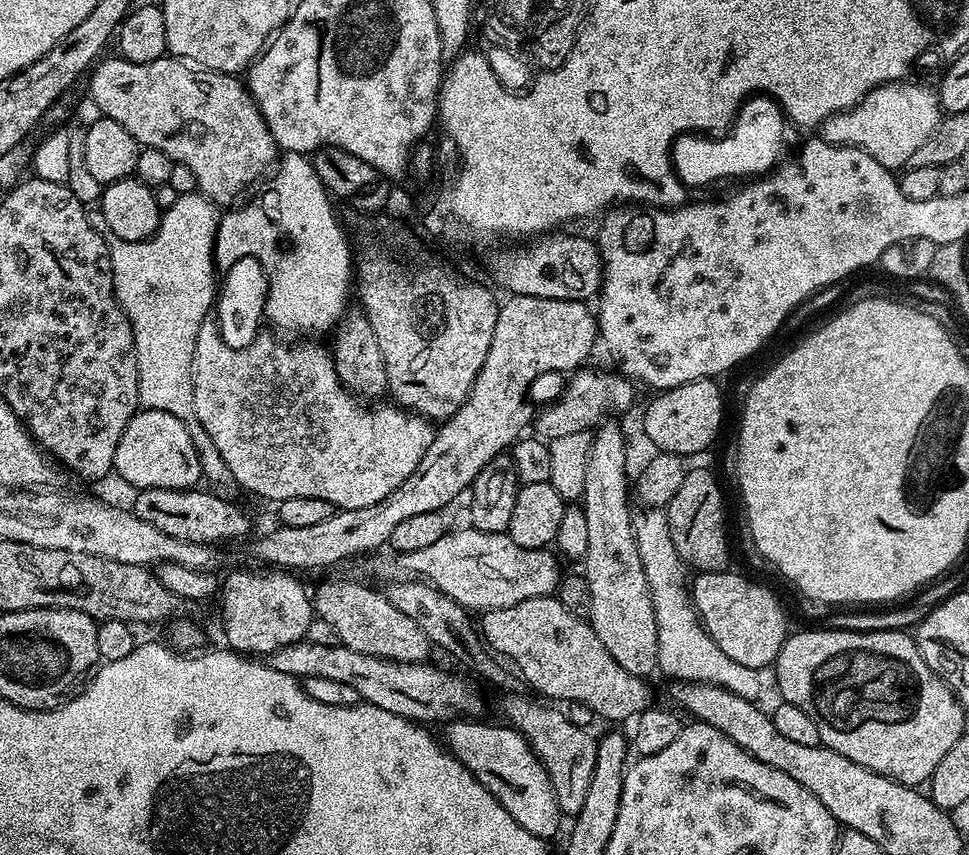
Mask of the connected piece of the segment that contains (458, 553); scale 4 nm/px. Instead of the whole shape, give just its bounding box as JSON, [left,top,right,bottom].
[376,526,562,614]

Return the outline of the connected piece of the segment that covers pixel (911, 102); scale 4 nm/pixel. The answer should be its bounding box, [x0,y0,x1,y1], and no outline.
[819,82,942,170]

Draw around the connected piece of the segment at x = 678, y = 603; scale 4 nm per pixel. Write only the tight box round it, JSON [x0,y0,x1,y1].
[632,508,760,701]

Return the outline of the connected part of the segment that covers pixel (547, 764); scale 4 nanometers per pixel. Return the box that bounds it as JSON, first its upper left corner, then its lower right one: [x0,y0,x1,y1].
[503,694,597,818]

